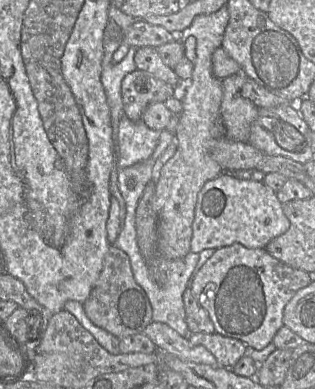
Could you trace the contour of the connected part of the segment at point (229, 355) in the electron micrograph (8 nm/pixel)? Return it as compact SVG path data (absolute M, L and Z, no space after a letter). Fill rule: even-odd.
M193 333L187 340L194 345L204 346L215 356L219 366L226 368L232 368L247 351L242 341L218 333Z

